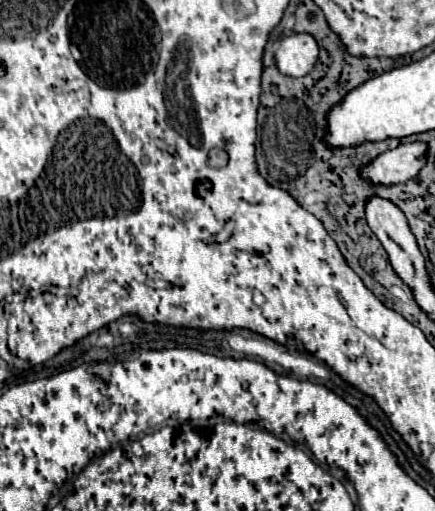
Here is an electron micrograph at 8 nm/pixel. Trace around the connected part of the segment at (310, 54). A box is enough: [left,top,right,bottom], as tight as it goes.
[276,33,318,77]

